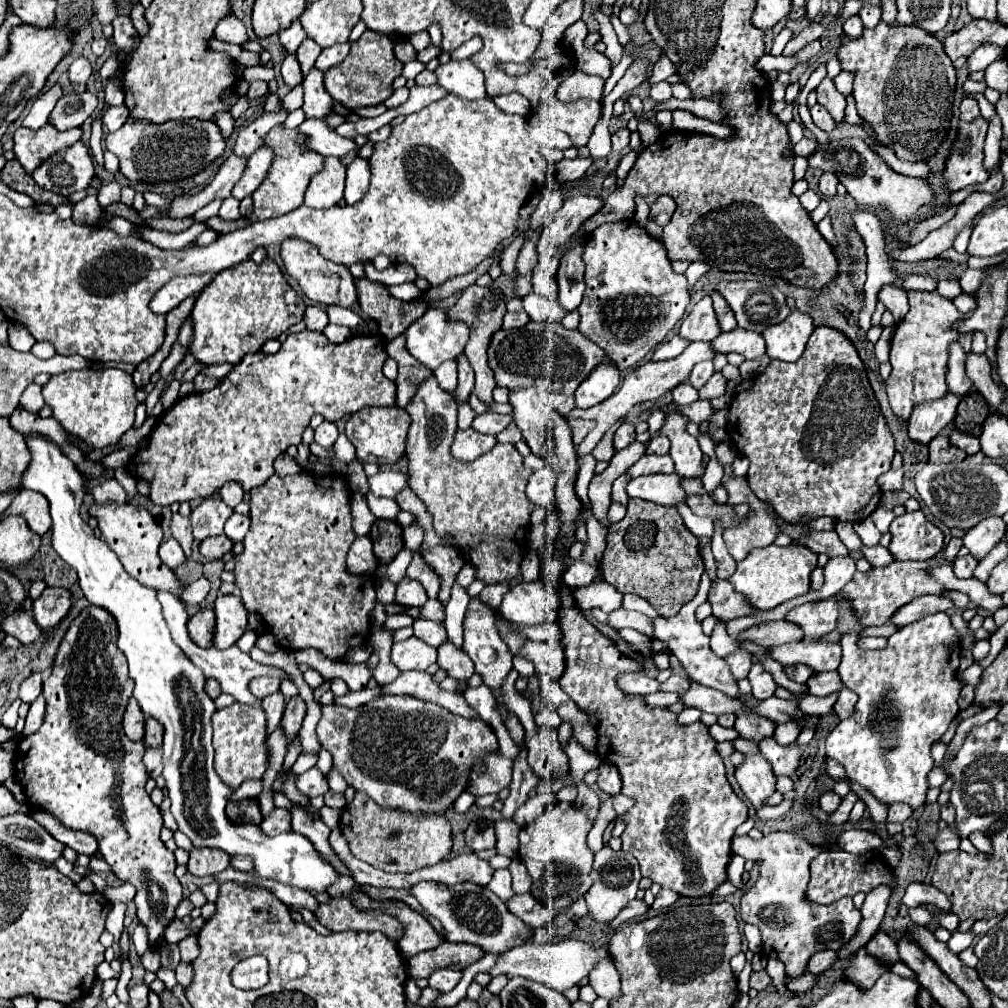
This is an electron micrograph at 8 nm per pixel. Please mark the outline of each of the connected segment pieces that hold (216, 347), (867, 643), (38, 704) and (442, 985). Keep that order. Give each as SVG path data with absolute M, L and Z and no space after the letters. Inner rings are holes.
M267 257L257 265L247 259L217 273L197 297L191 313L195 321L191 353L205 365L237 365L247 353L257 353L267 339L277 339L291 325L299 323L303 313L303 299L289 287L275 261Z
M861 637L859 639L859 647L863 649L883 649L887 643L887 639L883 637Z
M39 695L39 697L35 699L35 703L31 705L31 709L29 709L29 715L25 717L23 735L27 737L27 735L35 733L35 731L41 727L43 717L45 717L45 699L43 699L43 695Z
M439 969L429 977L429 987L439 993L449 993L461 979L461 973L451 969Z

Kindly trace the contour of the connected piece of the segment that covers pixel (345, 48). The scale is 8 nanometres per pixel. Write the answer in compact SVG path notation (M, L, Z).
M337 43L337 45L331 45L327 49L321 51L321 55L317 57L315 61L315 69L319 71L327 71L331 67L335 67L335 63L341 63L349 53L349 43Z

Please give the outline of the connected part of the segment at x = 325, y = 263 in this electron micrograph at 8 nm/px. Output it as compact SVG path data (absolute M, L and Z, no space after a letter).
M287 239L287 243L281 243L281 257L287 273L299 283L299 287L311 301L323 305L341 305L341 307L351 307L357 301L349 269L345 265L335 265L323 255L319 255L317 247L311 247L311 243L303 243L303 239Z

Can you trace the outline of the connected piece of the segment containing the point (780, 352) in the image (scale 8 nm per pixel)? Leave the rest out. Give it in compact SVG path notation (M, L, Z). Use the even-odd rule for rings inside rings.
M793 311L783 323L763 331L767 355L779 361L797 361L813 331L813 321L801 311Z

